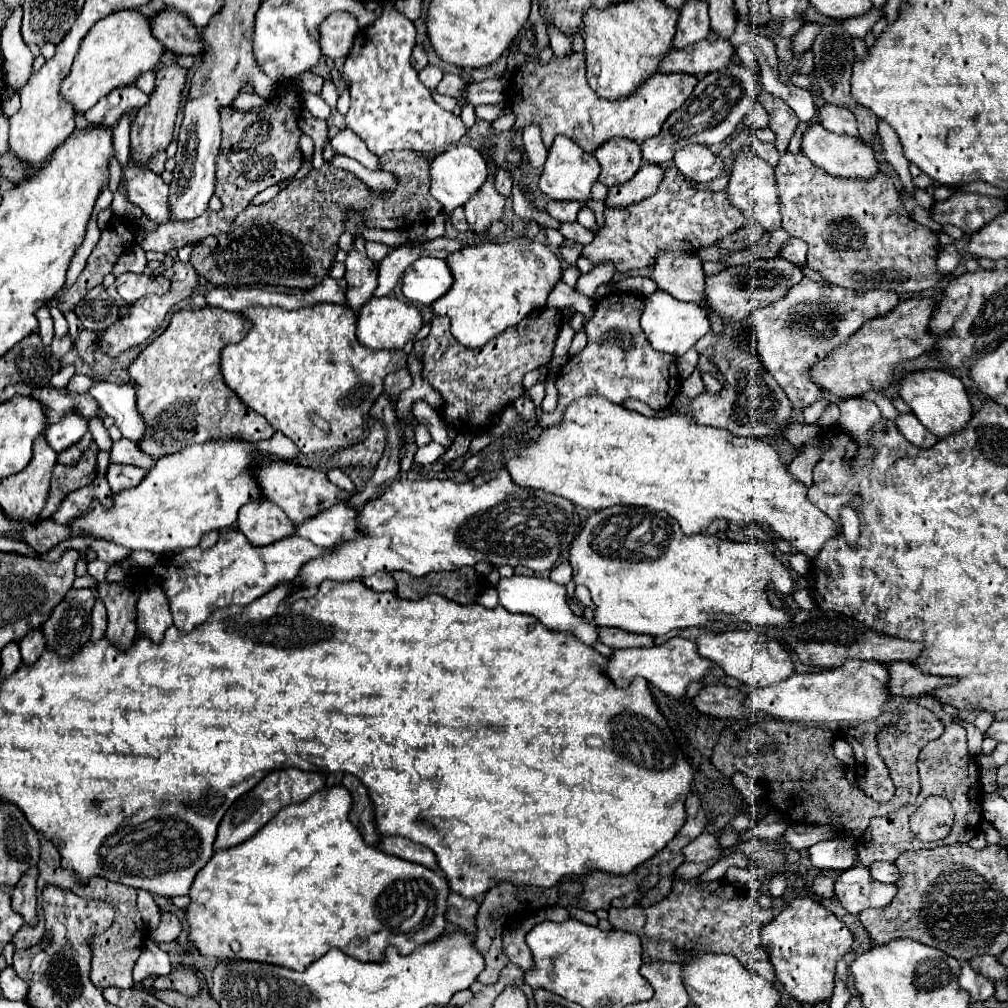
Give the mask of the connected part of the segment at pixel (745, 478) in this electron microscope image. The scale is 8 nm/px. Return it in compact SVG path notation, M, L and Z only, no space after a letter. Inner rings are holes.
M585 396L573 402L567 408L561 424L545 430L537 442L529 440L519 444L517 440L507 440L503 448L507 458L505 468L521 486L535 490L543 488L587 510L603 510L615 504L665 510L681 524L687 536L699 534L717 518L731 520L741 526L755 522L763 528L771 528L783 540L793 544L797 552L813 560L821 552L823 544L835 538L839 532L835 520L809 502L807 486L789 474L787 464L781 462L781 454L771 444L759 438L733 436L729 430L699 426L679 414L647 418L639 412L631 412L619 404L613 404L602 396Z

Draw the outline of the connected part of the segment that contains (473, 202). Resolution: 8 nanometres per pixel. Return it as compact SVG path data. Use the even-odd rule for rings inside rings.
M493 162L489 164L489 180L485 186L465 204L467 224L473 234L485 234L489 226L503 218L507 198L501 196L493 186Z

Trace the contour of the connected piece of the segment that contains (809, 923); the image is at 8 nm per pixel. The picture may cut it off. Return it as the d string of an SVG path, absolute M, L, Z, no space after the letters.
M795 898L779 916L761 928L761 944L769 952L777 982L801 1004L825 1002L833 994L835 964L851 950L853 934L813 898Z

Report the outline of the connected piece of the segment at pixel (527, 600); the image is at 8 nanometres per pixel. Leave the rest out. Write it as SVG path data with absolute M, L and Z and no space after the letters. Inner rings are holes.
M513 574L511 578L501 578L497 582L497 592L499 592L499 604L507 608L509 612L519 612L519 614L529 614L535 616L539 622L543 622L545 628L553 632L571 632L577 640L581 640L585 646L595 646L599 642L597 638L597 626L589 622L583 614L575 614L567 602L567 590L561 584L555 584L551 580L539 578L539 576L517 576Z

